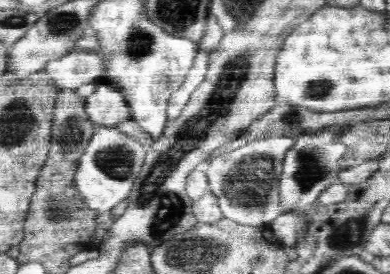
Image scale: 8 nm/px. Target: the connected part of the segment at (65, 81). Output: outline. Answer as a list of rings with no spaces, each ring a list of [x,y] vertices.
[[[67,52],[57,59],[49,60],[42,67],[49,77],[49,83],[57,87],[57,91],[73,90],[89,82],[98,82],[101,71],[101,56],[97,52]]]

